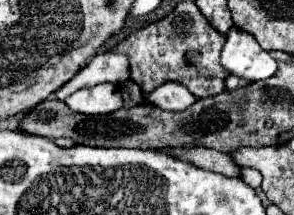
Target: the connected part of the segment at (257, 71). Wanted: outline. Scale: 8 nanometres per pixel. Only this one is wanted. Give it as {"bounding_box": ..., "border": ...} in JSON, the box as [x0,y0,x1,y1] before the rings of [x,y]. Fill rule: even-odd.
{"bounding_box":[222,28,278,82],"border":[[[232,28],[222,48],[222,64],[236,76],[250,82],[264,80],[276,74],[278,62],[260,48],[260,44],[246,32]]]}

